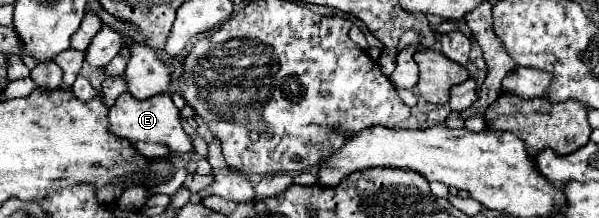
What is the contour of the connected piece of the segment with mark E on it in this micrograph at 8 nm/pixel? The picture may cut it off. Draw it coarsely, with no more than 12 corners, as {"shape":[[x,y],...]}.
{"shape":[[120,94],[110,130],[130,142],[194,150],[170,94]]}

